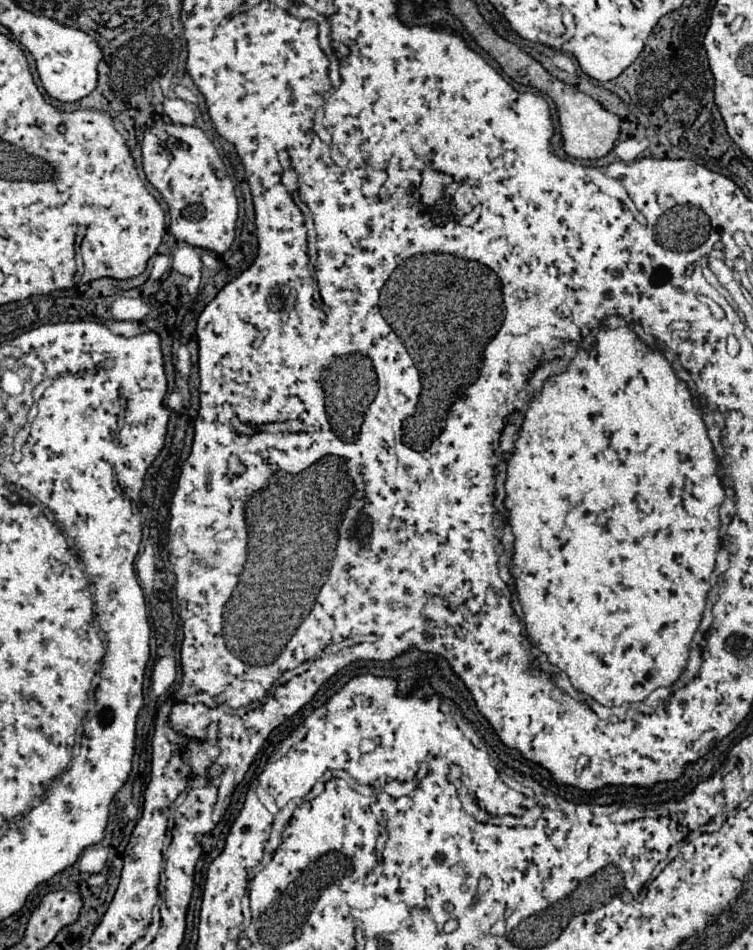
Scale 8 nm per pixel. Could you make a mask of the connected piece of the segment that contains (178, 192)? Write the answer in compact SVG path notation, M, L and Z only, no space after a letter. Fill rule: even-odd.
M161 125L145 131L143 143L143 171L147 181L161 193L169 205L169 231L193 247L203 247L215 253L225 253L235 239L237 197L225 165L199 127Z

